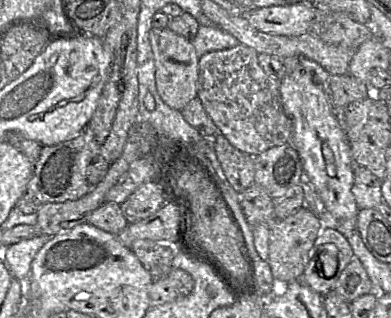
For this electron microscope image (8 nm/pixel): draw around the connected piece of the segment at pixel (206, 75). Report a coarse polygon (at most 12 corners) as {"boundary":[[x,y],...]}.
{"boundary":[[245,45],[198,62],[197,97],[250,155],[290,143],[280,79]]}

